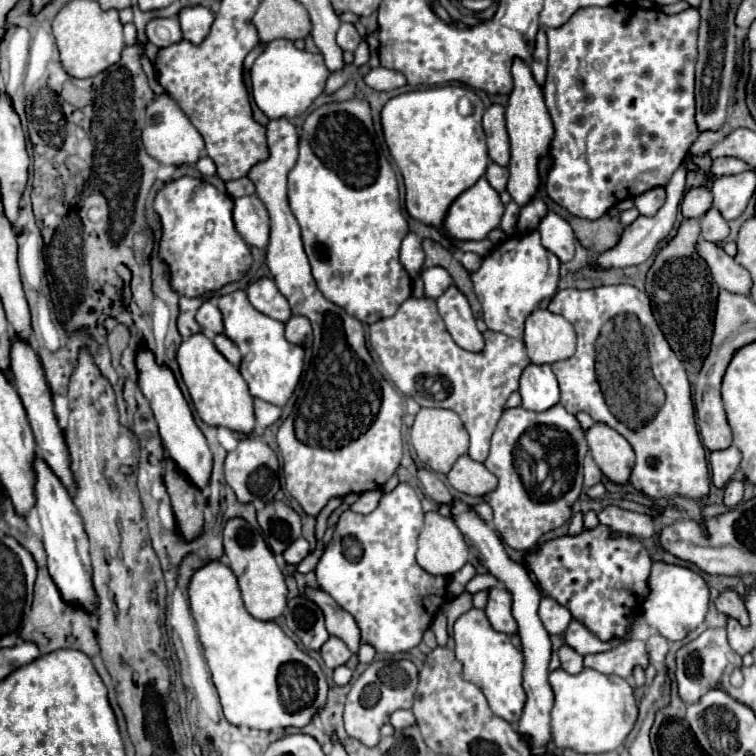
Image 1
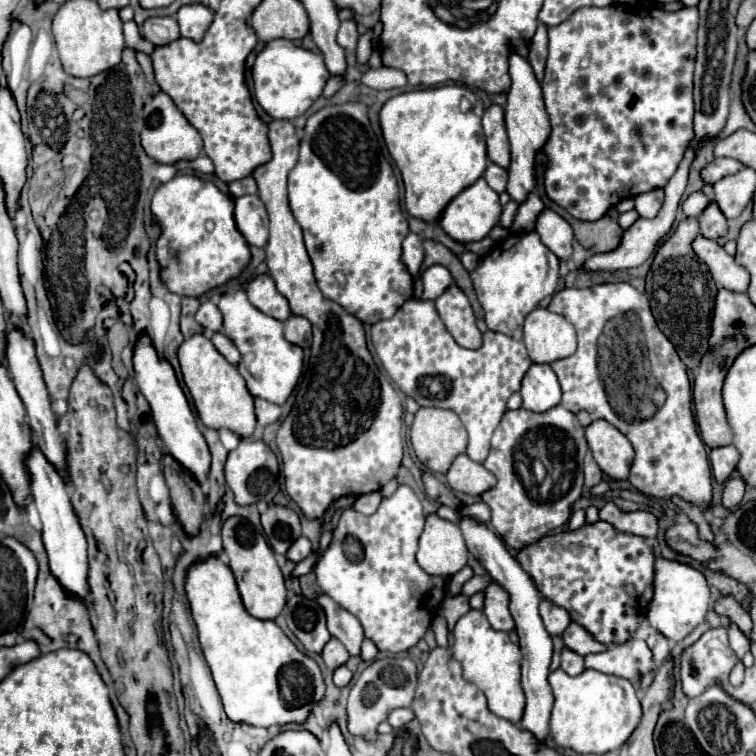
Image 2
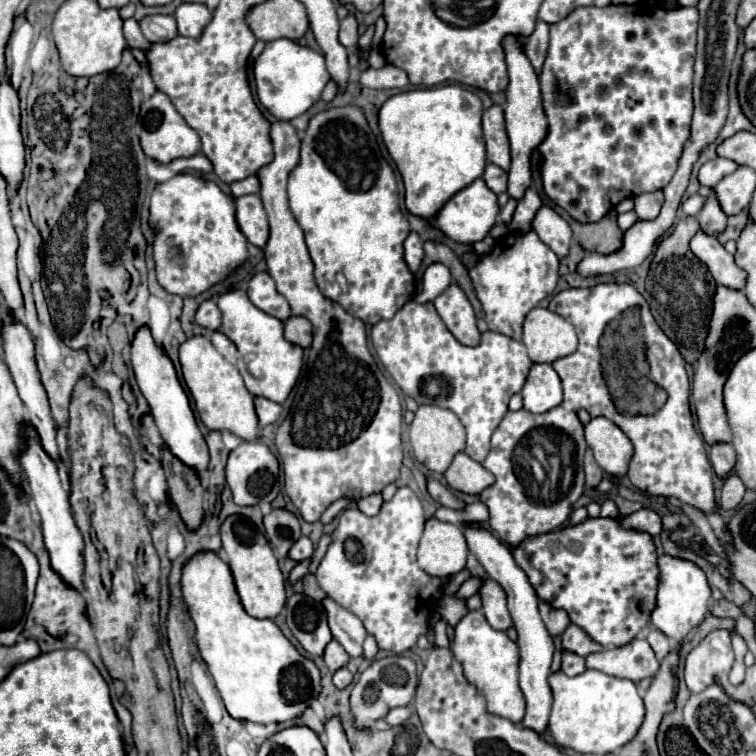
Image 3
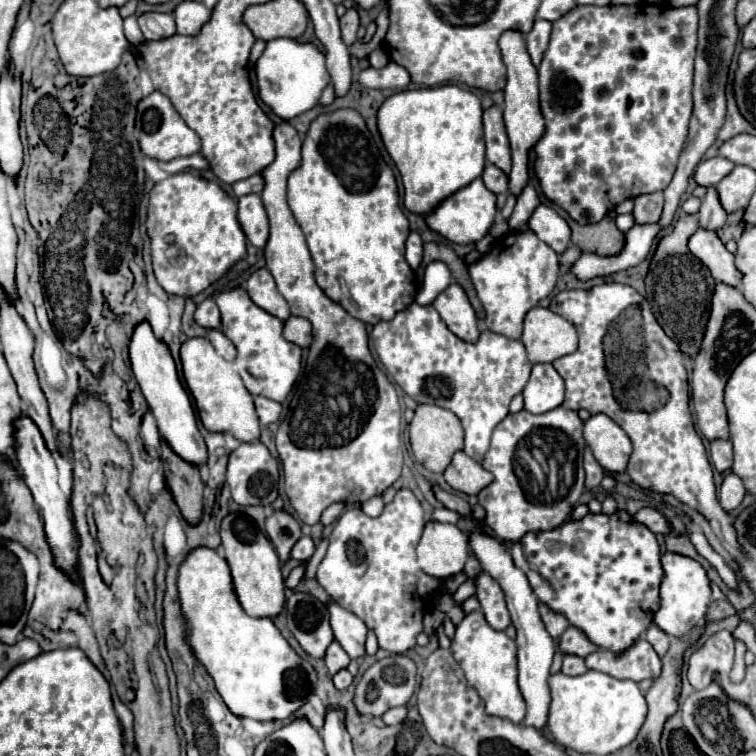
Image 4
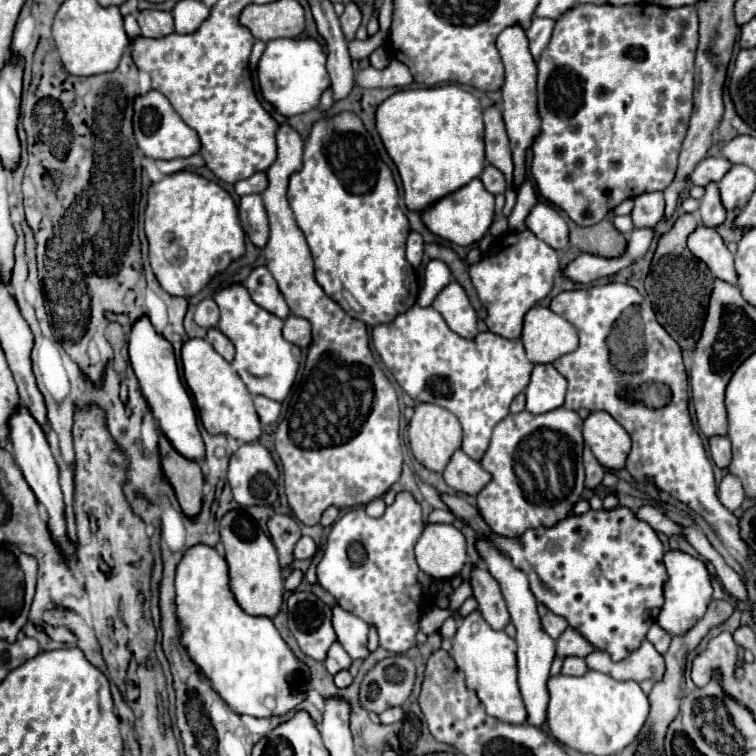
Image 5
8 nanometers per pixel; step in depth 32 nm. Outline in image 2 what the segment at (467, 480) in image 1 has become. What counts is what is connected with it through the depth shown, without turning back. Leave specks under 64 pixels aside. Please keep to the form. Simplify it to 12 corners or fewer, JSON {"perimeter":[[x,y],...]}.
{"perimeter":[[466,454],[456,456],[446,480],[452,490],[480,496],[494,474]]}

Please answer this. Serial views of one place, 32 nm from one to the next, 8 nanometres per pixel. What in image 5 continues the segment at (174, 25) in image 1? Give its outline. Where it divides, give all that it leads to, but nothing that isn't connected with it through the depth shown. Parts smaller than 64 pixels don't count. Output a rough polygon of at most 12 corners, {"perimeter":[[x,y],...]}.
{"perimeter":[[138,12],[142,36],[160,38],[174,32],[172,14]]}

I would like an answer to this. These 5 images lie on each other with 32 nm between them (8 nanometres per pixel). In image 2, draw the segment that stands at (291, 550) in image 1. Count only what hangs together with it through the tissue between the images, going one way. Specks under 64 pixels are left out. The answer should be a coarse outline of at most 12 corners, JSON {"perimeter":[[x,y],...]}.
{"perimeter":[[306,536],[292,544],[286,558],[292,562],[308,558],[312,544]]}

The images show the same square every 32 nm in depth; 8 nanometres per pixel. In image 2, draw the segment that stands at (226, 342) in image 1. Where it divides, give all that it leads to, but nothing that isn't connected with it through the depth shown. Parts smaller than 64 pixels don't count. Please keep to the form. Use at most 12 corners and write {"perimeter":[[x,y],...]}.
{"perimeter":[[222,332],[212,334],[212,344],[230,364],[238,364],[240,352]]}

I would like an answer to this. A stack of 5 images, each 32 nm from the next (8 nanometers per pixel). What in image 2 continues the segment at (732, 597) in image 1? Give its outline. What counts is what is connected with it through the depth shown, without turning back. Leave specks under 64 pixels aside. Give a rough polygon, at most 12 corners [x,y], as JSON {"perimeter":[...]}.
{"perimeter":[[728,596],[714,602],[714,612],[728,616],[750,632],[752,622],[748,612]]}

